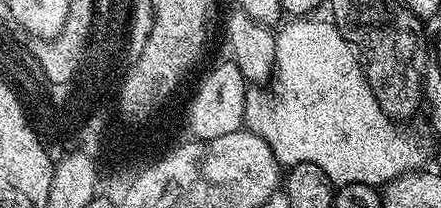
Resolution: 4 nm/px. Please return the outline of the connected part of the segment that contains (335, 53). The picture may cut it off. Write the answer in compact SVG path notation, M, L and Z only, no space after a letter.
M297 17L286 25L282 31L276 32L277 44L275 45L275 65L271 76L271 84L273 83L273 91L261 91L265 89L253 89L246 94L245 97L245 120L244 126L248 130L255 132L259 137L263 137L263 141L267 141L267 145L271 149L271 153L275 153L278 163L282 168L288 169L294 167L297 163L310 163L311 165L319 165L319 169L323 169L323 173L328 177L329 182L334 185L342 183L362 183L363 185L371 185L372 187L381 189L386 184L398 179L401 175L412 174L420 170L424 164L425 151L422 145L417 141L416 137L407 129L401 127L402 124L398 120L389 118L387 113L383 113L383 109L379 105L379 101L375 101L375 93L371 93L371 85L365 76L365 70L361 67L361 60L358 59L356 51L343 37L343 33L339 33L339 29L331 21L325 23L321 19L313 19L317 17Z

